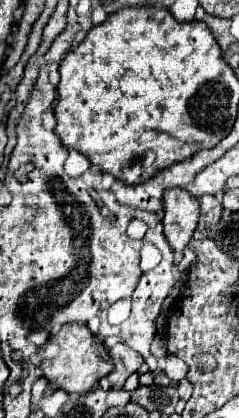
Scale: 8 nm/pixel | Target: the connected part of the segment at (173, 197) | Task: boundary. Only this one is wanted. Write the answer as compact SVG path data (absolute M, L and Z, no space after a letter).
M166 190L164 194L164 234L172 250L182 252L190 242L200 216L200 204L188 190Z

